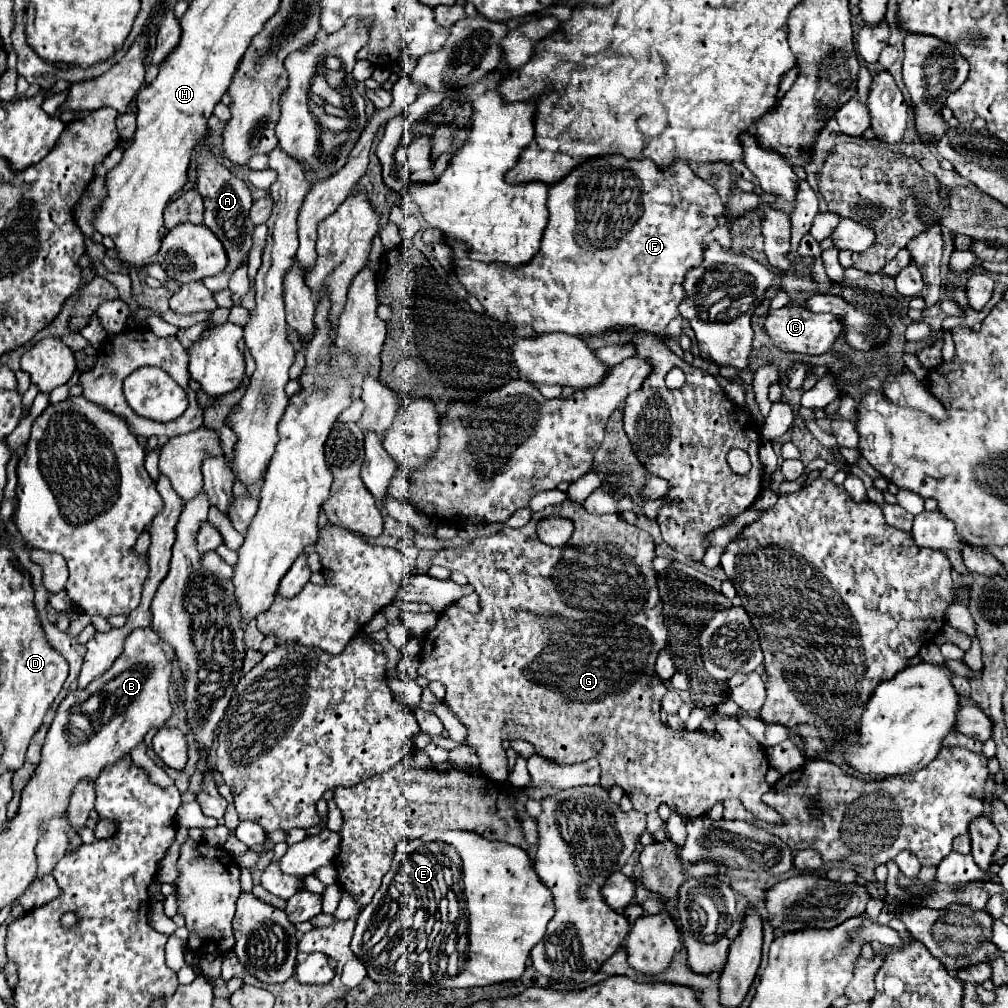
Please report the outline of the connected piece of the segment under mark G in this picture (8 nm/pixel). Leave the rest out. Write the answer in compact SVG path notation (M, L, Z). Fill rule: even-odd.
M570 500L560 502L558 506L548 506L542 512L534 512L532 520L520 528L504 528L502 532L496 532L492 536L486 538L474 538L472 542L468 542L462 548L444 548L438 550L432 558L432 564L440 564L446 568L456 568L460 570L466 578L468 584L474 586L476 594L480 596L480 612L478 614L468 614L464 610L460 610L456 604L452 604L448 610L442 612L442 616L438 616L438 624L434 626L434 630L426 632L426 636L422 638L422 650L418 656L418 674L428 678L428 680L438 680L446 686L446 696L444 696L444 704L450 708L450 712L468 728L468 738L466 742L470 746L476 748L476 754L480 758L480 770L490 776L492 780L498 782L498 748L502 746L504 740L528 740L536 754L542 758L548 758L556 764L578 764L578 762L586 762L588 758L598 758L600 768L602 768L602 780L600 786L610 790L612 786L620 786L624 790L624 794L630 796L634 810L640 812L656 812L660 804L668 804L672 812L678 812L684 818L694 818L694 816L704 816L716 802L722 802L726 798L738 798L746 810L750 810L758 820L764 822L772 822L778 824L778 812L772 812L770 806L762 804L762 794L768 792L768 784L764 780L768 762L764 758L764 750L762 746L736 722L736 718L722 718L716 722L714 732L720 734L720 738L716 736L708 736L708 734L700 734L700 732L674 732L670 728L666 728L660 720L660 700L666 694L666 684L656 676L654 672L654 664L658 654L666 648L668 644L668 630L664 624L664 616L662 616L662 602L658 596L658 586L656 586L656 572L652 570L652 560L654 560L654 542L650 538L648 532L640 530L640 528L628 524L619 514L593 515L586 514L586 510L580 504L574 504ZM548 514L564 514L570 516L574 520L574 534L568 540L568 544L560 546L560 548L550 548L542 542L538 542L538 534L536 534L536 524L538 520L542 520ZM594 740L604 740L604 750L594 754L592 750L592 742Z

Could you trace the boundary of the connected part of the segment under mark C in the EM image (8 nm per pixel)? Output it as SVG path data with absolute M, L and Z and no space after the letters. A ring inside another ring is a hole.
M791 302L780 310L770 310L766 318L766 332L772 338L774 346L782 352L798 352L798 354L810 354L820 356L832 350L834 342L840 336L840 322L836 316L830 314L814 314L806 308L805 302Z

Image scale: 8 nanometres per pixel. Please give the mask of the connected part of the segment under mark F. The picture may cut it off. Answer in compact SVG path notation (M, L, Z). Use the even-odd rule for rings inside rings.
M606 156L606 158L594 158L594 160L584 162L582 166L572 170L566 178L552 184L550 192L548 192L548 210L550 210L550 220L544 230L540 250L538 250L536 258L530 264L526 264L526 268L518 268L518 272L510 272L510 268L494 268L494 264L478 264L478 262L470 260L466 256L466 252L462 252L462 248L454 250L454 272L456 272L458 280L466 286L468 294L474 294L492 318L512 324L518 338L530 338L530 336L538 336L538 334L546 334L546 332L596 336L596 334L604 334L612 328L620 328L620 330L634 328L634 330L654 332L654 334L664 332L668 322L678 316L678 304L684 300L684 288L682 288L684 274L702 262L704 236L718 226L718 218L726 214L726 204L722 202L718 192L708 182L698 178L688 168L686 162L678 162L678 164L674 164L674 168L668 168L668 172L662 172L660 168L654 168L654 164L650 164L650 160L626 162L626 160L622 160L622 156Z

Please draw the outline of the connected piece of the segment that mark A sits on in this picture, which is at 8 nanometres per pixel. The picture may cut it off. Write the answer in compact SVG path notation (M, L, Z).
M200 146L198 148L200 154L200 164L198 164L198 192L204 198L204 224L218 236L218 240L222 242L226 256L228 256L228 264L226 268L216 274L216 276L208 276L204 282L204 286L210 292L220 292L228 288L228 280L232 276L232 272L244 264L248 264L248 254L252 250L252 232L254 232L254 224L250 220L250 206L252 206L252 196L250 196L250 188L244 180L236 178L230 170L226 170L222 164L218 164L218 160L212 156L210 146Z

